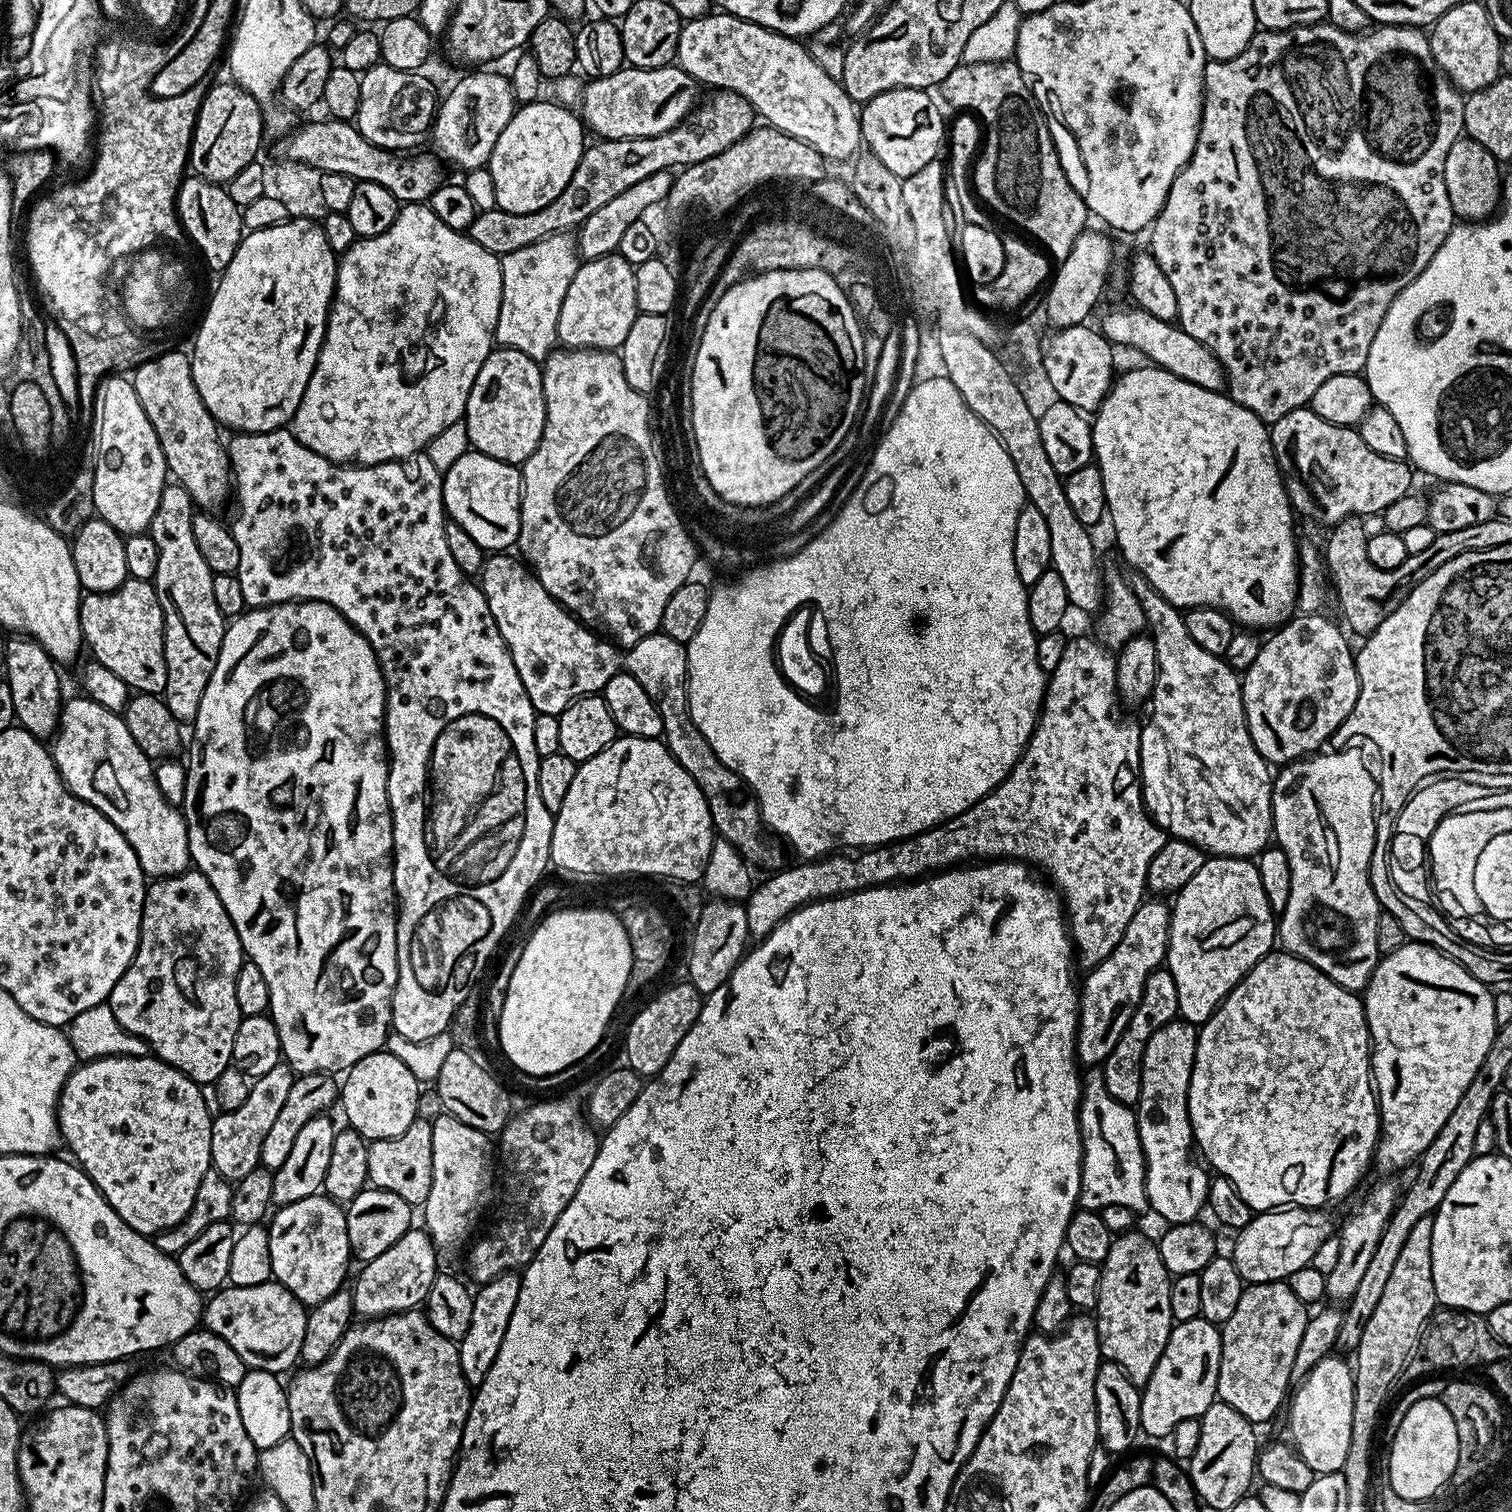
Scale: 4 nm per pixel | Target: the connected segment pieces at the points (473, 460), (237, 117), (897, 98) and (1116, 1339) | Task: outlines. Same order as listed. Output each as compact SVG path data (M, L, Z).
M469 450L443 473L443 477L447 519L461 527L480 548L508 550L519 541L522 472L517 465Z
M234 82L216 84L204 93L200 112L196 115L196 129L192 131L190 168L206 182L227 186L244 167L261 155L260 139L266 136L266 116L261 101L242 90Z
M923 88L886 90L859 109L863 143L866 148L868 144L867 151L876 156L890 174L901 178L918 174L922 166L941 155L940 143L943 145L946 140L946 119L940 113L941 105L936 105L928 96L931 95Z
M1133 1230L1113 1239L1110 1254L1106 1254L1100 1270L1098 1302L1094 1319L1098 1330L1100 1355L1107 1363L1122 1366L1137 1386L1143 1386L1154 1374L1162 1350L1172 1333L1170 1310L1170 1273L1160 1257L1160 1245L1155 1239Z

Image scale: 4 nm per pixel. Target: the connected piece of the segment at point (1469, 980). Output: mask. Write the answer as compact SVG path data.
M1407 942L1400 948L1394 949L1392 953L1381 955L1370 982L1364 987L1362 999L1364 1001L1364 1017L1368 1023L1374 1091L1380 1106L1380 1138L1376 1141L1374 1164L1375 1167L1380 1167L1384 1174L1396 1174L1400 1168L1406 1167L1407 1164L1417 1163L1427 1147L1434 1142L1438 1132L1445 1125L1446 1118L1449 1118L1450 1114L1453 1113L1455 1106L1462 1099L1462 1094L1465 1093L1467 1086L1473 1081L1475 1074L1478 1073L1478 1068L1485 1061L1486 1054L1490 1051L1491 1043L1494 1042L1498 1029L1495 1024L1494 996L1489 985L1471 976L1457 960L1451 960L1446 953L1431 948L1429 944Z

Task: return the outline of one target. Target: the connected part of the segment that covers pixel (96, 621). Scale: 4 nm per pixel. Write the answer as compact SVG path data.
M127 579L113 592L89 592L80 597L80 625L87 651L110 674L118 674L122 682L136 694L160 694L166 686L166 654L164 653L164 615L152 580Z

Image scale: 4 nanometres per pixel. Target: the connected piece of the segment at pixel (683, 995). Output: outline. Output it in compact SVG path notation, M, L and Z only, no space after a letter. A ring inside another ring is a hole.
M681 982L662 989L628 1024L628 1033L624 1036L627 1067L643 1078L657 1076L666 1062L670 1062L674 1050L678 1050L678 1042L686 1038L686 1030L696 1024L701 1003L702 993L693 984Z

